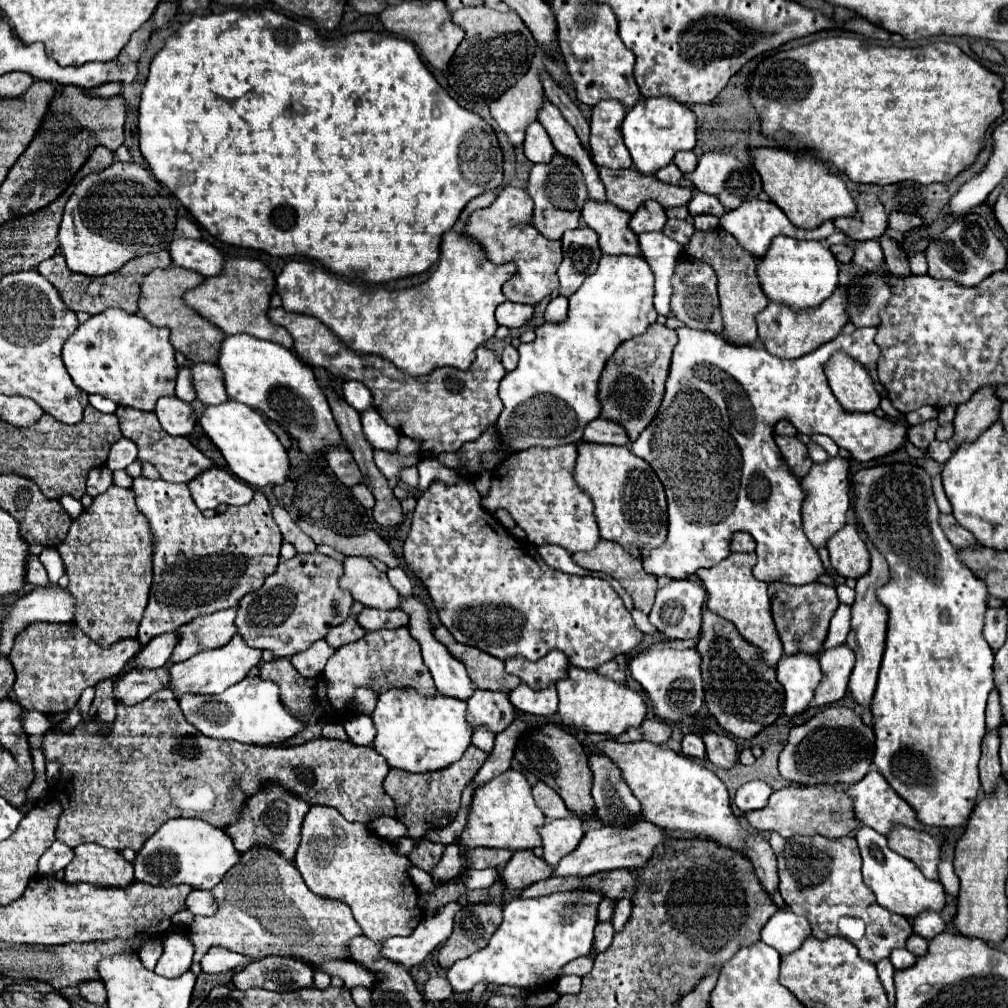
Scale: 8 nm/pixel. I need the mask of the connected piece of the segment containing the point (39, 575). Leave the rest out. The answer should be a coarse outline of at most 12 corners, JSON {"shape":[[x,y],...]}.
{"shape":[[38,555],[26,559],[26,581],[48,583],[46,569]]}

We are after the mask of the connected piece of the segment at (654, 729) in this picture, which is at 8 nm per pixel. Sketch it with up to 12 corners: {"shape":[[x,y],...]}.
{"shape":[[646,719],[626,731],[628,741],[666,743],[672,729],[658,719]]}

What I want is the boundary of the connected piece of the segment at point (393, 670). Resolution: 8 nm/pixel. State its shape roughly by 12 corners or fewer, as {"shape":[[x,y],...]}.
{"shape":[[406,627],[366,633],[326,663],[328,698],[358,687],[438,695]]}

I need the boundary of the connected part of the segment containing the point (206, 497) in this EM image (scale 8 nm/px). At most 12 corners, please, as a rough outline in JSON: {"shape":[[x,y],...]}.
{"shape":[[224,469],[188,483],[200,511],[246,505],[254,489]]}

